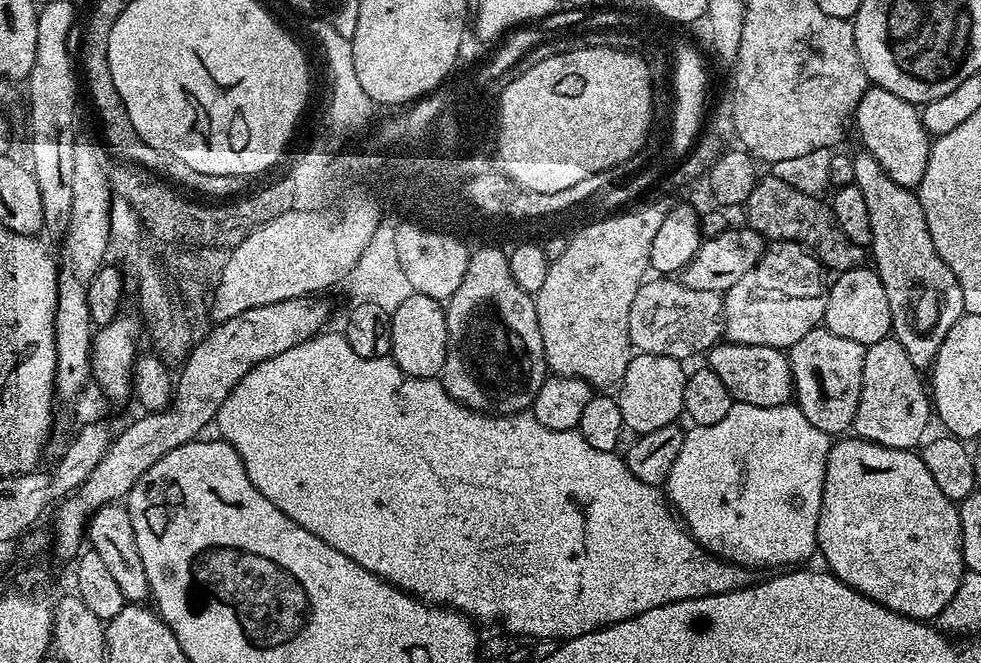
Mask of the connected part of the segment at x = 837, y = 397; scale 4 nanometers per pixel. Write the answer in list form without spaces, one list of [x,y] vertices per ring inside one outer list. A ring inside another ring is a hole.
[[[821,326],[810,330],[787,353],[792,367],[792,387],[796,407],[810,418],[813,426],[836,438],[847,433],[858,410],[858,398],[862,394],[862,366],[865,345],[850,338],[842,338],[840,333]],[[840,432],[840,433],[839,433]]]

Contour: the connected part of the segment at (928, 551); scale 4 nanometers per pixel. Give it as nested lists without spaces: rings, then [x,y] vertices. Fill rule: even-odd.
[[[840,438],[833,443],[828,461],[826,462],[826,478],[824,479],[824,497],[822,498],[822,510],[818,518],[818,530],[816,531],[816,546],[819,555],[824,555],[827,571],[837,576],[842,582],[846,582],[854,590],[866,594],[874,602],[886,606],[903,616],[909,616],[911,620],[923,620],[932,622],[939,617],[944,607],[951,602],[954,594],[960,589],[964,581],[964,555],[962,554],[962,534],[960,533],[960,514],[957,505],[944,497],[942,490],[938,490],[934,477],[930,470],[926,470],[926,462],[923,455],[906,448],[887,448],[881,444],[875,444],[869,440]]]

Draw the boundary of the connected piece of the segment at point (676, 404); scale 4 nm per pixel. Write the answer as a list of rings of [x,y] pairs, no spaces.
[[[644,350],[641,356],[640,353],[633,355],[615,393],[618,406],[622,410],[625,429],[632,434],[643,434],[677,423],[684,410],[687,381],[685,365],[679,360],[659,356],[654,350]]]

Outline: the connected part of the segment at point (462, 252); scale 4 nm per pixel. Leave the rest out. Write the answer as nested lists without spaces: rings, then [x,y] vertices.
[[[419,225],[398,235],[400,260],[404,260],[404,270],[399,275],[403,282],[409,284],[412,292],[426,294],[426,298],[434,298],[441,302],[447,302],[454,295],[466,276],[470,255],[469,249],[464,249],[464,244],[459,239],[464,241],[451,231]]]

